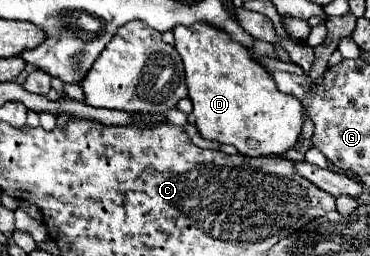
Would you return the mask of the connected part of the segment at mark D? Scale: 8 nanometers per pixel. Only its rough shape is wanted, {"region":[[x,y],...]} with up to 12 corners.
{"region":[[173,29],[201,137],[295,145],[303,105],[229,33]]}

